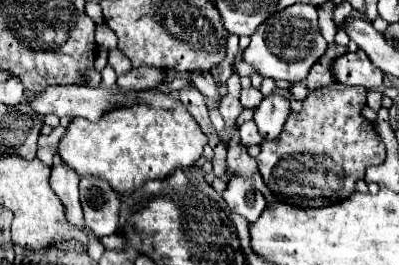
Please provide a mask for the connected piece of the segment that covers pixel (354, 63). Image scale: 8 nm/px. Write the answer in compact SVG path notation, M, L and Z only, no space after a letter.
M363 51L345 53L331 63L333 79L341 85L359 85L365 89L377 89L383 85L383 71L371 65L369 57Z

